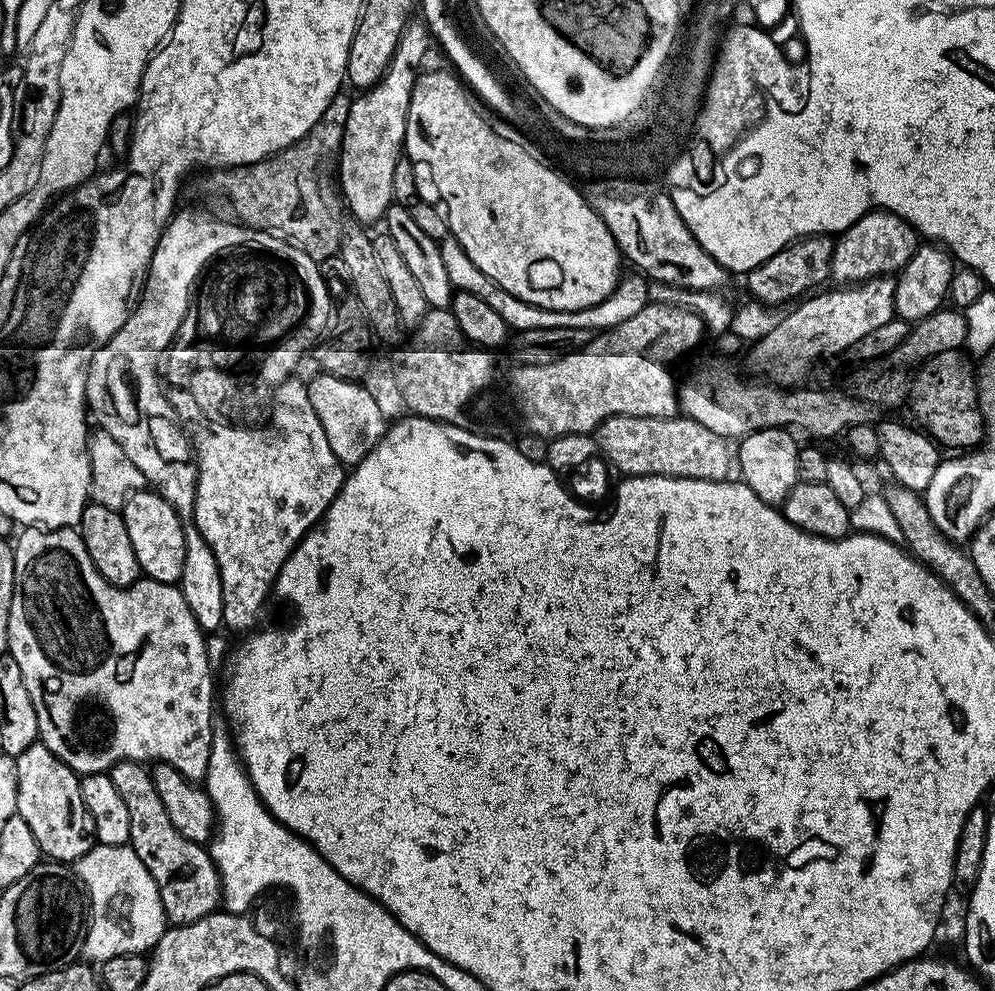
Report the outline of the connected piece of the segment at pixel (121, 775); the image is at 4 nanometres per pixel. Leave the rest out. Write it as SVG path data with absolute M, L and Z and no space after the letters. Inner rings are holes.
M123 760L110 769L110 775L130 814L128 844L134 854L142 858L142 866L150 870L158 885L165 921L172 926L193 924L198 922L198 918L206 918L217 911L222 904L220 875L212 853L205 845L190 842L174 830L170 817L166 815L166 806L162 806L162 798L158 798L158 790L154 790L151 771L141 761Z

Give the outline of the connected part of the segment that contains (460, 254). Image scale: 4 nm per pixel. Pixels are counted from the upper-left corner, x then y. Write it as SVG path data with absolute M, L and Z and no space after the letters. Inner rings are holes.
M449 234L446 239L439 241L439 245L442 266L446 266L446 274L450 278L453 289L456 292L469 292L482 298L482 302L486 302L486 306L490 306L490 310L502 314L502 318L512 330L520 332L529 332L535 328L587 328L589 330L605 328L605 330L611 330L622 322L626 322L626 318L634 318L634 314L638 314L638 310L642 310L650 303L648 298L649 281L643 275L632 274L636 276L625 275L616 285L616 289L605 300L594 306L580 308L576 312L549 312L546 308L535 308L532 304L499 288L491 278L482 274L482 270L478 270L478 266L474 266L474 262L470 262L466 250L462 250L462 246L455 236Z

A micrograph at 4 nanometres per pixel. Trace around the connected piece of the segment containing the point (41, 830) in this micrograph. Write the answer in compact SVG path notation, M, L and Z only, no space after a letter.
M39 742L26 746L26 750L16 756L16 769L16 814L24 818L27 826L30 826L41 853L52 862L81 860L94 843L92 819L82 802L81 777Z

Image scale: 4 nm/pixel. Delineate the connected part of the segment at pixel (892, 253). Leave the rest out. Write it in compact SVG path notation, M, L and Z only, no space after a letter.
M883 210L867 212L835 237L832 247L831 279L840 286L861 284L875 276L899 273L918 247L918 233L900 216Z

